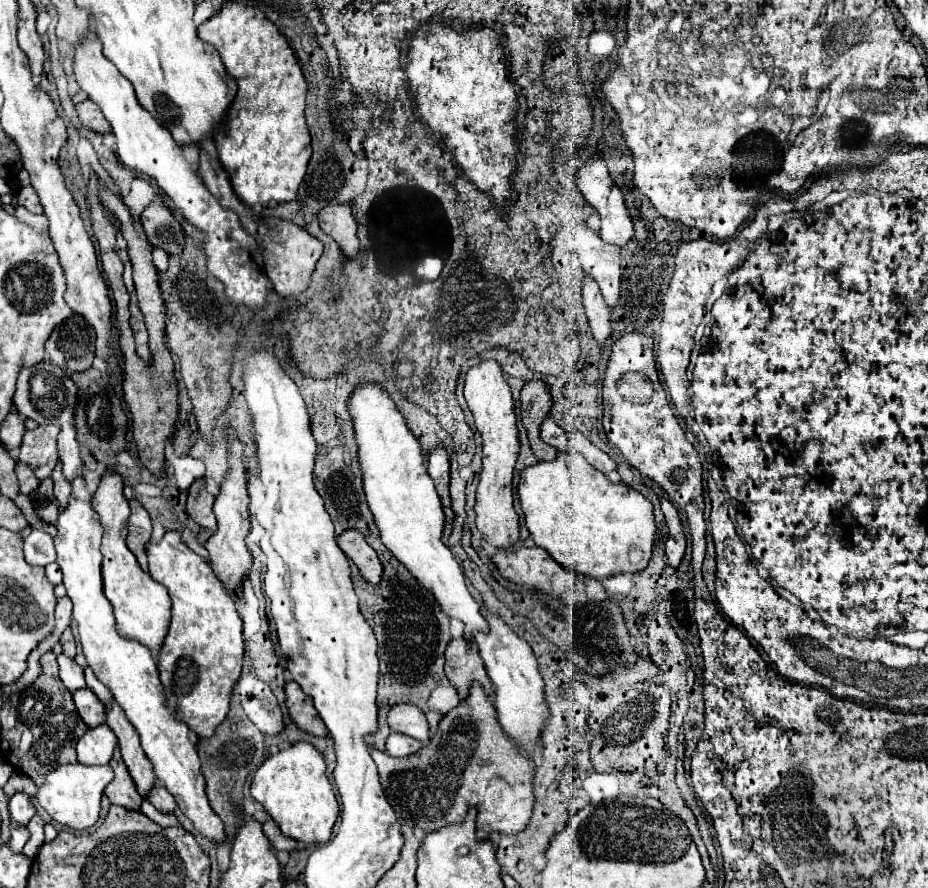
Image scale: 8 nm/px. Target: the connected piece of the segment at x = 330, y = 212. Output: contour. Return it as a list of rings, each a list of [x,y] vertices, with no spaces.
[[[325,206],[319,212],[319,226],[325,234],[329,234],[347,258],[355,258],[359,254],[359,238],[357,238],[357,222],[351,216],[351,206]]]

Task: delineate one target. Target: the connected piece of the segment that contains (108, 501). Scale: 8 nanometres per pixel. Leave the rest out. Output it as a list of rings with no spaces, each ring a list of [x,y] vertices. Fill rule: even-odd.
[[[105,474],[99,482],[99,488],[93,496],[93,510],[99,514],[99,520],[105,528],[101,554],[103,554],[103,592],[113,606],[113,614],[117,620],[117,632],[127,638],[147,646],[153,654],[159,654],[163,638],[169,628],[171,620],[171,598],[165,586],[157,584],[147,572],[141,570],[131,550],[125,546],[127,534],[127,518],[129,518],[129,504],[123,498],[123,480],[117,474]]]

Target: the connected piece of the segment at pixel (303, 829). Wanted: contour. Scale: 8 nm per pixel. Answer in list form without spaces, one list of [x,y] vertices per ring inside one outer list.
[[[303,740],[275,756],[269,756],[257,768],[251,782],[251,796],[269,812],[285,836],[299,842],[327,842],[339,816],[339,802],[327,778],[325,758],[313,744]]]

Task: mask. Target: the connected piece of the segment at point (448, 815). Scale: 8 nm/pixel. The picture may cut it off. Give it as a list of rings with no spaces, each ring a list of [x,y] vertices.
[[[473,682],[469,690],[469,698],[461,700],[457,708],[453,708],[445,720],[439,722],[439,728],[435,736],[429,740],[427,746],[423,746],[417,756],[407,756],[407,758],[393,758],[385,752],[379,752],[375,746],[369,750],[371,758],[377,764],[377,770],[381,774],[381,786],[385,792],[385,798],[397,812],[397,816],[405,820],[411,820],[415,826],[427,830],[437,830],[437,826],[445,826],[449,822],[461,822],[465,818],[469,806],[477,806],[477,836],[479,840],[489,838],[493,830],[497,832],[521,832],[531,814],[533,814],[533,804],[535,804],[535,768],[533,760],[519,750],[519,746],[507,736],[507,732],[501,728],[497,720],[497,710],[481,684]]]

